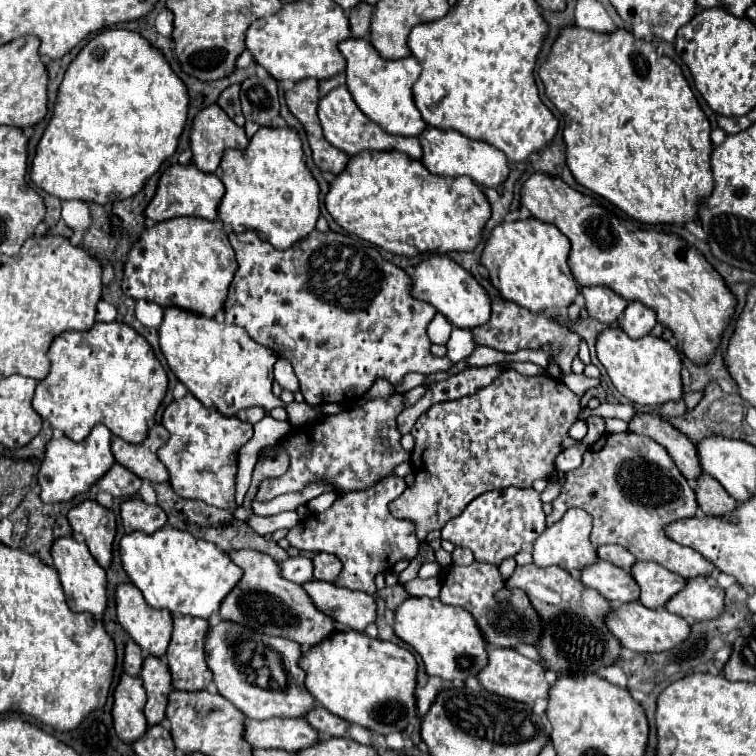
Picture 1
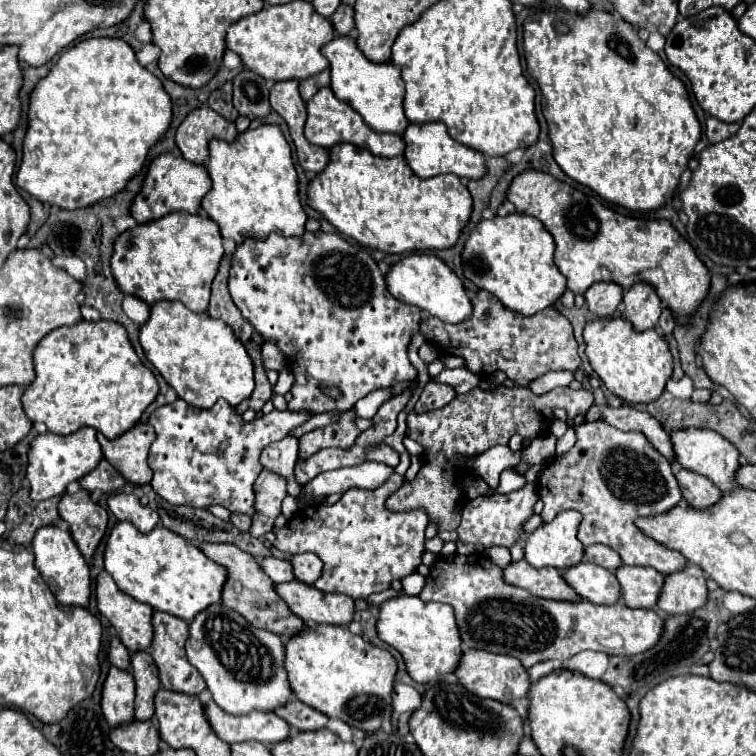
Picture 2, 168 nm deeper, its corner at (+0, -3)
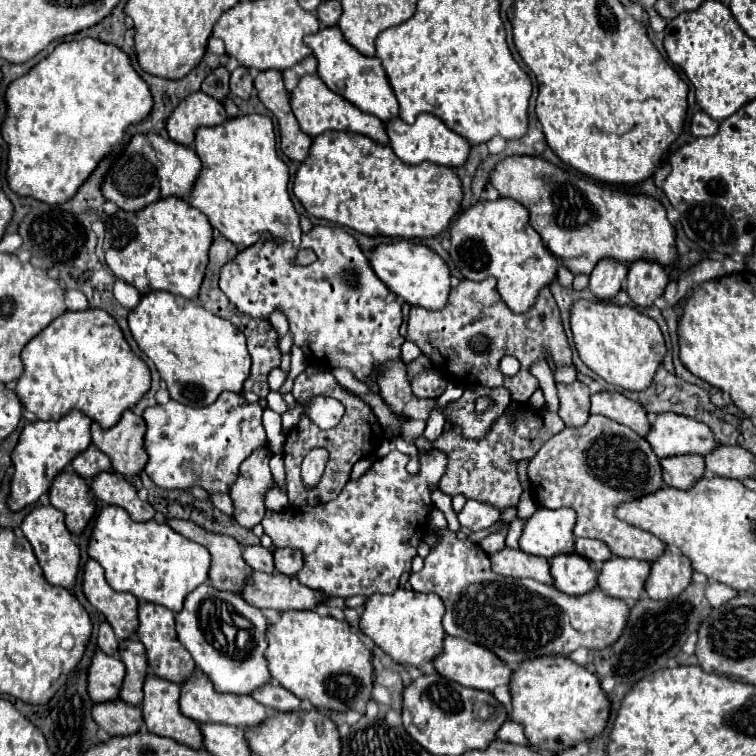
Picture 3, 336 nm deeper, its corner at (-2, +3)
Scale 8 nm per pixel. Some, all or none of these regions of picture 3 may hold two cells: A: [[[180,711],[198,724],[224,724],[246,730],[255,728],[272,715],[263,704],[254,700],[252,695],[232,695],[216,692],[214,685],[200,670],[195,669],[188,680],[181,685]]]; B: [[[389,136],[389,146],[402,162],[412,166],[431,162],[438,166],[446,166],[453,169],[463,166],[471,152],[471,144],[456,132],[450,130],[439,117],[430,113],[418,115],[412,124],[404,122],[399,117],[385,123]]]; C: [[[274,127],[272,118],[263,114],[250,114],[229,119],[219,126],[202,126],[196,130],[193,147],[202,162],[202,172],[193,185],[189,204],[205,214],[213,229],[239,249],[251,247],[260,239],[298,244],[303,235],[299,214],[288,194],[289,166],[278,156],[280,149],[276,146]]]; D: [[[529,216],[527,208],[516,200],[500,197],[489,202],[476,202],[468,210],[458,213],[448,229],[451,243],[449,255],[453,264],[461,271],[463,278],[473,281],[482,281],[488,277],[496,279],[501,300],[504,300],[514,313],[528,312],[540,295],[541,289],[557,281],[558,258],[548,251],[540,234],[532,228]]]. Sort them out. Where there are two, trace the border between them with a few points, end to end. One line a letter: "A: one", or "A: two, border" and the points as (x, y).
A: one
B: one
C: one
D: one

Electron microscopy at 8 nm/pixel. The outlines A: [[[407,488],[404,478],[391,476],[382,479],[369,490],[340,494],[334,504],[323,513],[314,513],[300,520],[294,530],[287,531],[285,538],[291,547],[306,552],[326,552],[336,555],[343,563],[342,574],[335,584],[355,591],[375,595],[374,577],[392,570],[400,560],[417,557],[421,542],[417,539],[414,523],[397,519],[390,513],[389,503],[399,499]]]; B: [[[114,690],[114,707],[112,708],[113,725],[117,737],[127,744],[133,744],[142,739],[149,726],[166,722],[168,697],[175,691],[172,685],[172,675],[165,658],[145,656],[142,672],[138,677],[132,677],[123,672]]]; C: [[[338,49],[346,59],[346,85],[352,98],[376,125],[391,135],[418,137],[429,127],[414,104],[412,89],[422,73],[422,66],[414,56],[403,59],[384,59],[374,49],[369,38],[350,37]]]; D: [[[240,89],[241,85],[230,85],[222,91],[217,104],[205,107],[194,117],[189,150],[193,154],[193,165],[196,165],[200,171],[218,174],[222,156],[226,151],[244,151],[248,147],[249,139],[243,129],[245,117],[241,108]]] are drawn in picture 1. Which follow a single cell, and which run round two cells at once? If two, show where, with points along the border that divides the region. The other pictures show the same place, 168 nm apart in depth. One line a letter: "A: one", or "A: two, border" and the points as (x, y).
A: one
B: two, border (139, 676), (146, 696), (143, 713), (148, 726)
C: one
D: two, border (217, 103), (229, 116), (242, 127)

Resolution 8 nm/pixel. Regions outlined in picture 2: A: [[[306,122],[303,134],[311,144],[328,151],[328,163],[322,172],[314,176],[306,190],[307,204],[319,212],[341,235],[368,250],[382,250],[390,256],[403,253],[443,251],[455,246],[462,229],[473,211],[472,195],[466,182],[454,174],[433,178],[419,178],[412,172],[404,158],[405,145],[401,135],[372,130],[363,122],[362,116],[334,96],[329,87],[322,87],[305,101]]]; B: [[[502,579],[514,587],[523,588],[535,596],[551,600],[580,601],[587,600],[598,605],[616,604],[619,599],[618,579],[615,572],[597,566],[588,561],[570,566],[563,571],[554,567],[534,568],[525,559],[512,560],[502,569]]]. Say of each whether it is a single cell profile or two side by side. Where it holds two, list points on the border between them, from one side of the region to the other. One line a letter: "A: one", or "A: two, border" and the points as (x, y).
A: two, border (327, 149), (335, 143), (345, 141), (364, 147), (375, 155), (402, 156)
B: two, border (561, 571), (562, 580), (580, 599)

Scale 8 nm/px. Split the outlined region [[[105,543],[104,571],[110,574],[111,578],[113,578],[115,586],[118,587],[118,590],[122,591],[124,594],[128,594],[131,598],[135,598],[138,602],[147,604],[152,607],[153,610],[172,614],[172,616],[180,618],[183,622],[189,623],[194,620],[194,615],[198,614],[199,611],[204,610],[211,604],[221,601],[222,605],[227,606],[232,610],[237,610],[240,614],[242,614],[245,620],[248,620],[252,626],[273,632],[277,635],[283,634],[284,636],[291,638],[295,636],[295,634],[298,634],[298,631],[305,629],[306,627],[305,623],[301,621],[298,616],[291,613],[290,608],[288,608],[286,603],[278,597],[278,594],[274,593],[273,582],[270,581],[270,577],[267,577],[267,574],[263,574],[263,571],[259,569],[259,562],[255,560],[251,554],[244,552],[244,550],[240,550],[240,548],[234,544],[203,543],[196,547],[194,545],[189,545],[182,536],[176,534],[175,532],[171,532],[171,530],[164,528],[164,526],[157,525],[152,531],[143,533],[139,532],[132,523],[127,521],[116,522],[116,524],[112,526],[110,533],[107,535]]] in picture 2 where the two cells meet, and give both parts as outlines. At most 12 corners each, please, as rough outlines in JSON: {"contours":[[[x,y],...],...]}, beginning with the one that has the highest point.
{"contours":[[[118,521],[104,571],[189,623],[226,569],[164,526]],[[198,545],[226,569],[222,605],[291,638],[306,625],[251,554]]]}

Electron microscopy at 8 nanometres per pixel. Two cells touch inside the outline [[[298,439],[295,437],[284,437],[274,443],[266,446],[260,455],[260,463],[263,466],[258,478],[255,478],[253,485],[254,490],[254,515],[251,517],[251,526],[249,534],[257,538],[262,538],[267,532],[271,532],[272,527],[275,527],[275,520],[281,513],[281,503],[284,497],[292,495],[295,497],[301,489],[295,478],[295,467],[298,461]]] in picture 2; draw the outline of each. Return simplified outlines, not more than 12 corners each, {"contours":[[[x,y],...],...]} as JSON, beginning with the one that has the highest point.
{"contours":[[[284,437],[260,455],[263,469],[286,479],[287,495],[301,489],[295,478],[298,439]],[[262,469],[255,478],[249,534],[275,527],[287,496],[286,479]]]}

